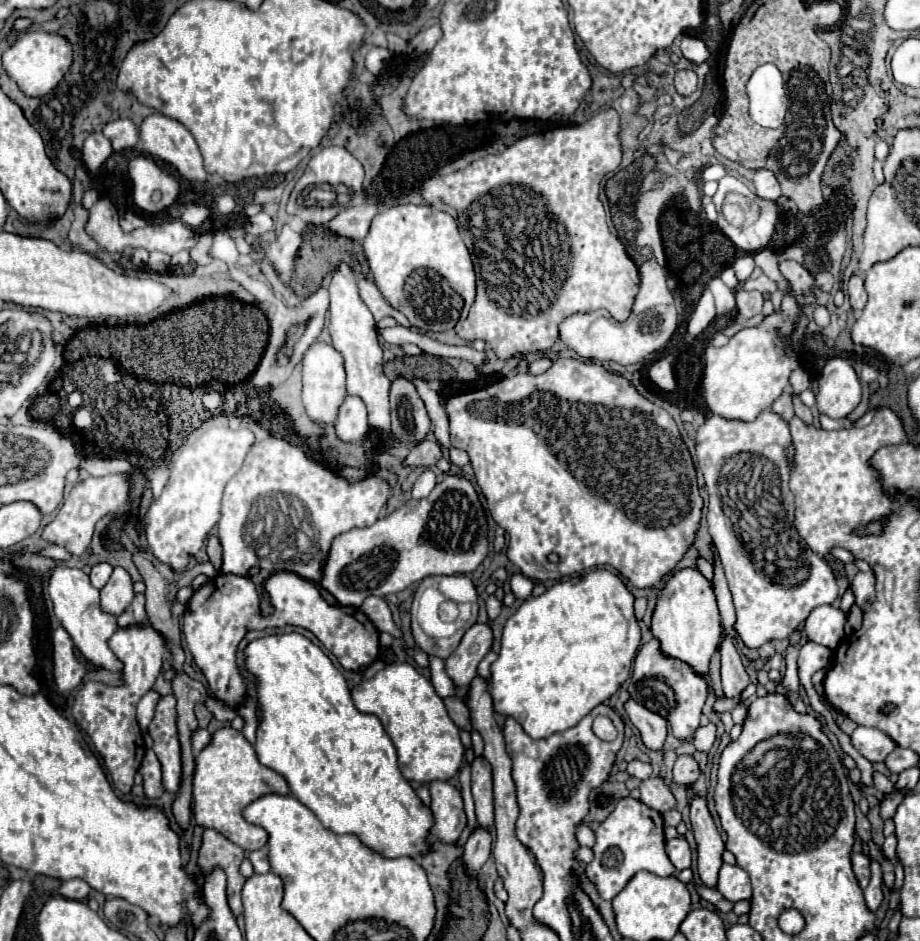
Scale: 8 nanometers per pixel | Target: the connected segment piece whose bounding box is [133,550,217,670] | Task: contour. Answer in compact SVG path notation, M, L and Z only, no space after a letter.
M147 550L147 552L137 552L137 554L133 554L133 562L137 564L137 568L139 568L139 572L141 572L141 576L143 576L145 584L147 584L147 590L145 590L147 616L149 616L153 628L159 630L161 634L165 634L165 636L169 638L169 652L173 654L173 668L177 670L177 668L181 668L181 664L183 664L183 660L185 660L183 650L181 650L181 642L179 642L179 616L185 614L187 604L179 604L179 602L175 600L175 594L177 594L179 588L191 584L197 574L207 574L207 576L213 578L217 572L215 572L215 568L213 568L209 562L205 562L205 564L193 566L191 570L185 570L185 572L177 574L177 572L169 570L169 566L165 566L163 562L157 562L157 564L155 564L155 558L153 558L153 554L151 554L149 550Z

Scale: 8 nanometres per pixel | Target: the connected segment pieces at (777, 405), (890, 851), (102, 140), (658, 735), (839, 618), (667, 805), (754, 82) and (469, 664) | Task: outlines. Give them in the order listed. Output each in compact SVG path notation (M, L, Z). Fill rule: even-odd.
M787 390L785 394L781 394L781 396L773 402L771 410L777 412L783 420L791 420L791 418L795 416L795 414L793 414L793 396L791 396L791 392Z
M889 836L889 838L885 838L885 842L883 842L883 854L885 854L885 858L891 862L891 864L895 864L897 862L897 858L895 858L895 846L897 846L897 838L895 836Z
M93 132L87 136L85 140L85 146L83 146L83 162L87 166L87 170L91 174L95 174L101 164L111 156L113 148L111 148L111 142L109 138L105 138L101 132Z
M629 700L625 704L625 712L633 726L639 730L643 744L653 752L663 752L665 736L667 736L667 722L655 712L649 712L645 706Z
M831 604L819 606L805 620L807 640L813 640L817 644L823 644L835 650L843 638L845 622L847 622L847 614L841 608L835 608Z
M647 778L641 782L639 790L641 790L641 802L661 814L677 808L677 800L671 788L663 782L663 778Z
M773 64L759 66L753 72L753 76L749 78L747 92L749 92L749 100L751 100L751 106L749 106L751 118L757 124L761 124L763 128L781 128L783 120L785 120L785 114L789 110L789 96L787 96L787 88L785 88L783 76L777 70L777 66L773 66Z
M475 624L465 632L457 650L445 660L447 674L457 686L471 684L471 680L477 676L481 658L485 658L485 654L493 648L493 640L493 626L489 624Z

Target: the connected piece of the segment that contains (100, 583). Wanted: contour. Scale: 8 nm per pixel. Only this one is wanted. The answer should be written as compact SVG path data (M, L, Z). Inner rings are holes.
M99 562L99 564L95 564L95 566L91 568L91 574L89 574L89 576L91 576L91 584L93 584L95 588L103 588L103 586L107 584L111 572L113 572L113 566L111 566L109 562Z

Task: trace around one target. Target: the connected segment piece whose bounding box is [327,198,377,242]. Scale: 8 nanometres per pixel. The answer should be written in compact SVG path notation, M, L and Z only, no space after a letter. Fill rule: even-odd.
M365 198L363 204L359 204L355 208L345 208L345 210L341 210L341 214L337 214L333 220L329 220L327 230L337 236L345 236L345 238L361 242L367 236L371 218L375 214L377 214L377 200Z

